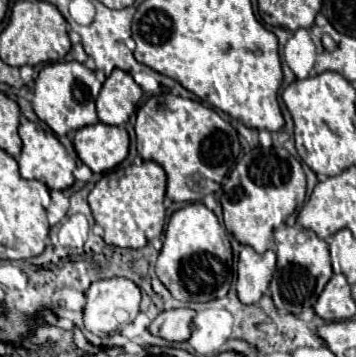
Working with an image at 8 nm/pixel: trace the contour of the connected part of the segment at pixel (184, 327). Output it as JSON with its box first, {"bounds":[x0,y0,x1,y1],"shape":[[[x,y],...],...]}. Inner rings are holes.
{"bounds":[150,309,196,341],"shape":[[[192,309],[162,311],[150,323],[150,331],[168,341],[186,341],[192,333],[192,317],[194,315],[196,315],[196,311],[192,311]]]}

